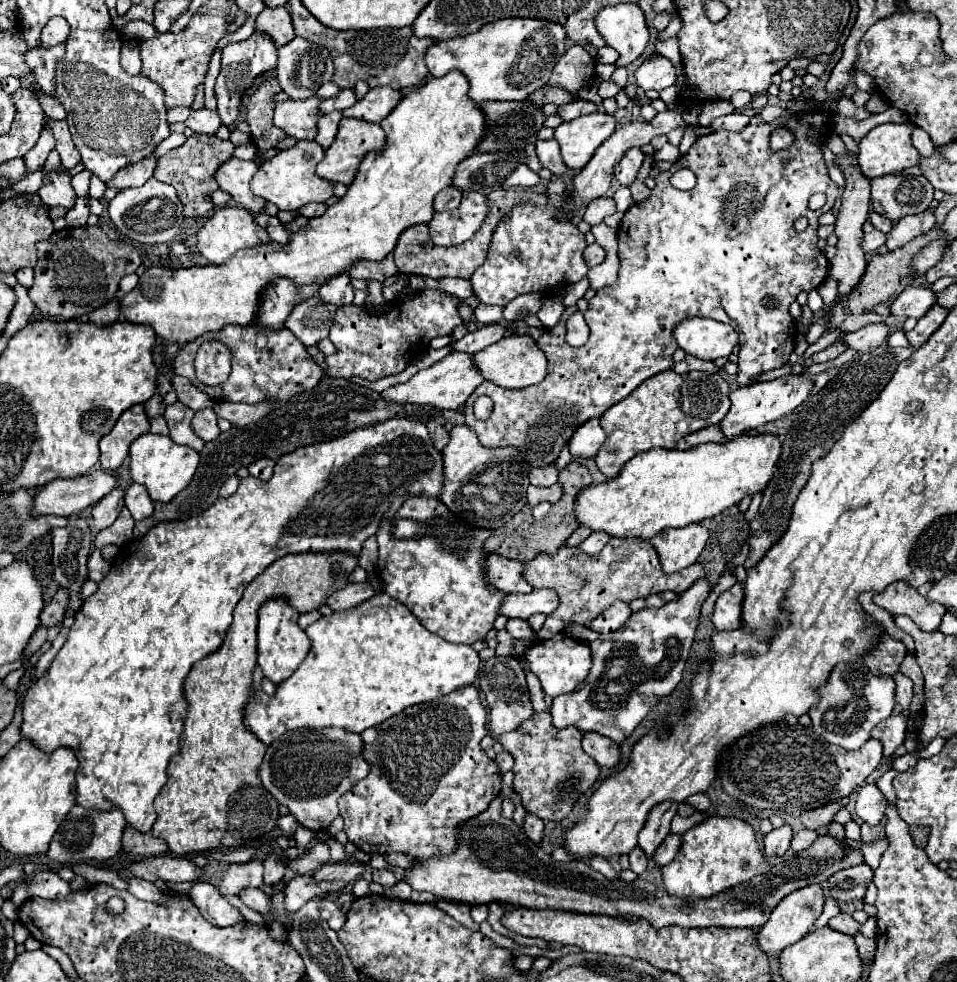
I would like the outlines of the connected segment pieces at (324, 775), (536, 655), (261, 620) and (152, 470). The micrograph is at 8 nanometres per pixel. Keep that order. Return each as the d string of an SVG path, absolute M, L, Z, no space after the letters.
M338 727L326 729L294 729L268 745L260 767L260 781L264 789L282 805L290 809L300 825L320 833L338 817L338 797L346 793L356 781L364 779L370 765L362 759L362 737Z
M558 633L548 641L536 641L532 647L526 649L522 657L528 663L528 669L540 679L542 689L548 697L558 697L572 691L578 683L582 683L582 679L586 679L592 663L588 643L576 641L568 633Z
M270 599L258 609L258 665L272 683L286 681L298 665L310 653L310 639L304 629L298 627L298 611L286 603L286 599Z
M144 433L130 445L130 477L146 487L152 501L168 503L182 489L188 487L198 467L198 453L186 445L176 445L170 437Z

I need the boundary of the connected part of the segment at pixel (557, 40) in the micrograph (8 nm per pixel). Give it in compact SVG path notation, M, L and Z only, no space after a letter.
M498 19L466 37L436 41L426 53L426 67L432 77L442 77L452 69L466 75L470 99L482 101L522 101L544 87L556 61L566 51L566 29L542 19Z

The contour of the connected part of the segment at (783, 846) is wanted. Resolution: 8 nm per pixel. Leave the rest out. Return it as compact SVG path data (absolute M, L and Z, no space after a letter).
M782 825L778 829L772 829L764 837L764 855L766 857L780 857L790 849L790 839L792 839L792 827Z

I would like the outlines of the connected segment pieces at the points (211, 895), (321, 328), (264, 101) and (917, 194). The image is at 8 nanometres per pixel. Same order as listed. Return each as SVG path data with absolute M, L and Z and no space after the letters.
M194 883L190 889L190 899L198 907L200 915L216 927L230 927L244 921L240 911L232 907L210 883Z
M318 295L306 299L294 307L286 319L286 329L290 329L306 347L320 343L328 337L328 331L334 323L338 305L322 301Z
M270 79L250 95L246 105L246 123L252 129L252 143L258 145L260 153L272 149L278 141L286 137L286 133L274 127L272 123L272 111L274 111L272 97L280 91L282 87L278 85L278 81Z
M886 175L870 183L874 211L890 221L922 213L932 203L934 187L924 175Z

